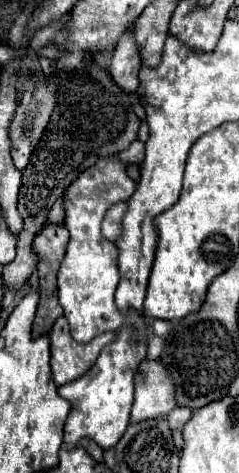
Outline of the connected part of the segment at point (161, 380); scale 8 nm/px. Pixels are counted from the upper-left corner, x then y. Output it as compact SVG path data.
M142 361L136 377L134 377L134 405L130 411L130 423L140 423L146 419L156 419L158 415L168 415L174 407L174 385L170 381L170 377L166 375L166 367L160 361Z

